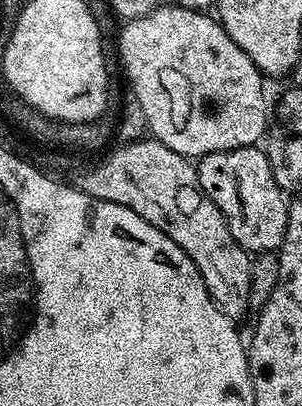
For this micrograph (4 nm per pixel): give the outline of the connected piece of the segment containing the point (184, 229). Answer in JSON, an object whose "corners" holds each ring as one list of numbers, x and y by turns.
{"corners":[[154,140,146,141,131,142,128,146,121,147,120,150,112,149,110,153,103,156,108,156,108,158,100,157,98,159,100,162,88,174,83,174,77,179,78,185,89,196,113,204,128,206,130,210,137,212,137,216,149,220,149,224,153,224,161,232,168,234,191,257,193,264,201,272,211,299,219,305,219,309,228,318,238,319,238,314,249,310,252,255,248,251,242,250,237,244,237,240,233,240,227,222,223,219,223,213,215,207,213,200,209,200,206,192,199,187,199,175,196,167,182,154,173,152,173,148]]}

